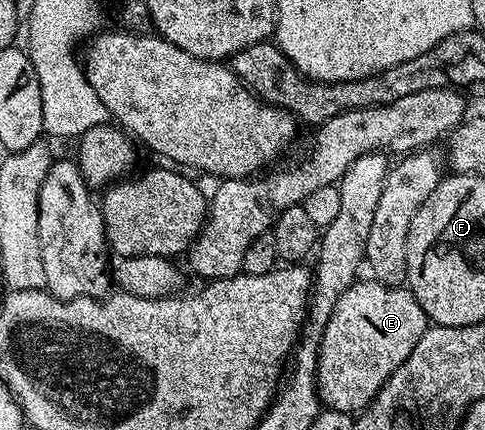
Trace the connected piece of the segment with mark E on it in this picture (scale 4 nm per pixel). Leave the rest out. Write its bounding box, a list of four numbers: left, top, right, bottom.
[315,279,429,414]

